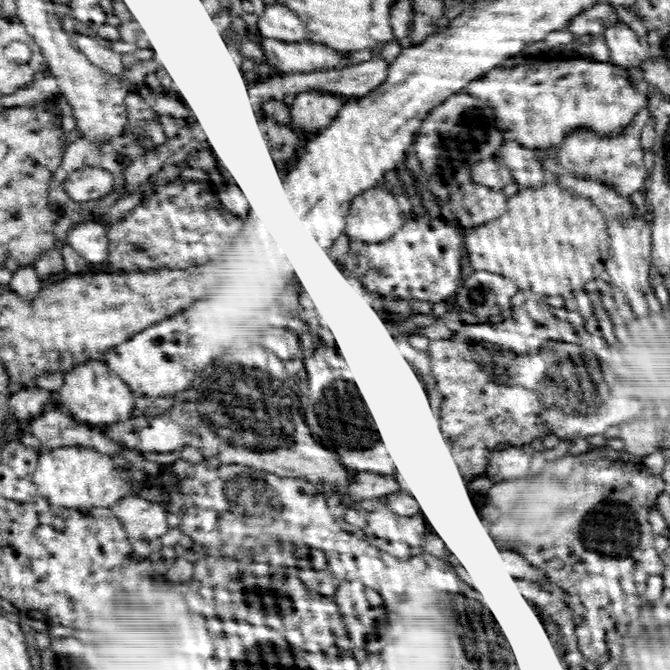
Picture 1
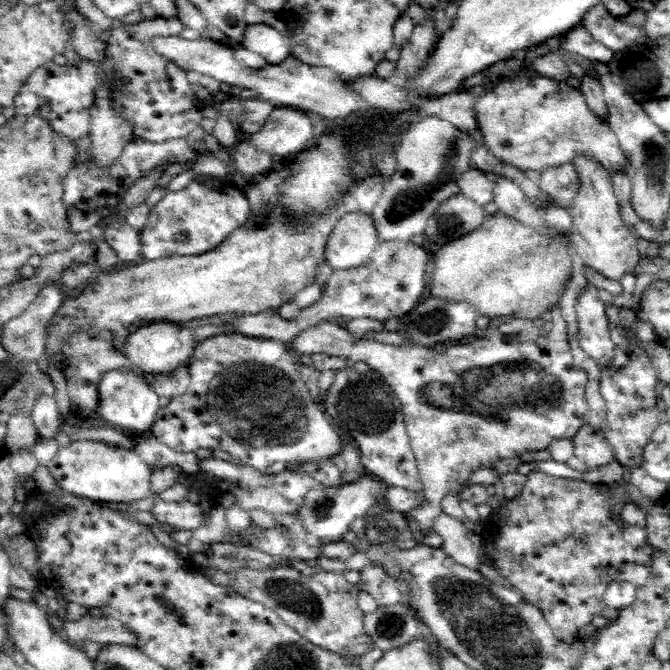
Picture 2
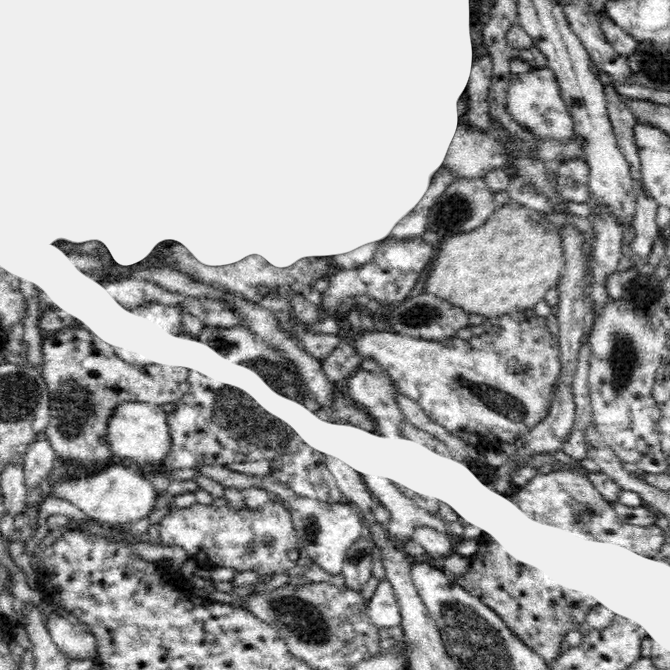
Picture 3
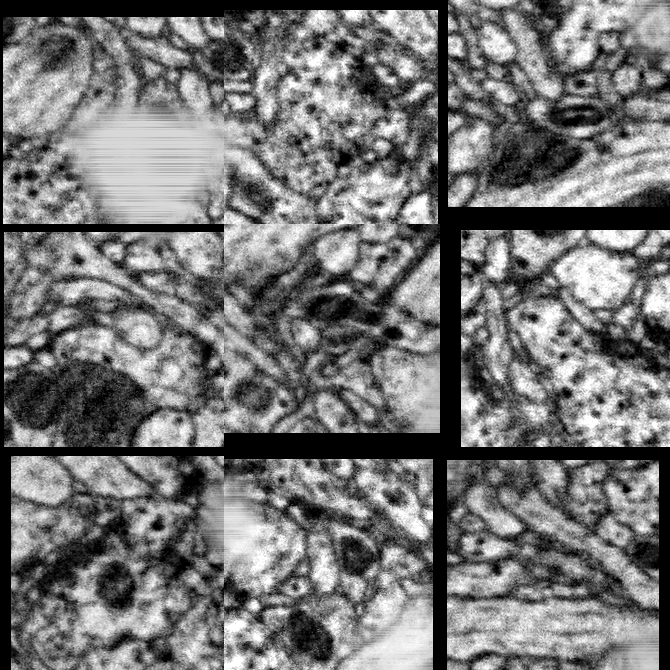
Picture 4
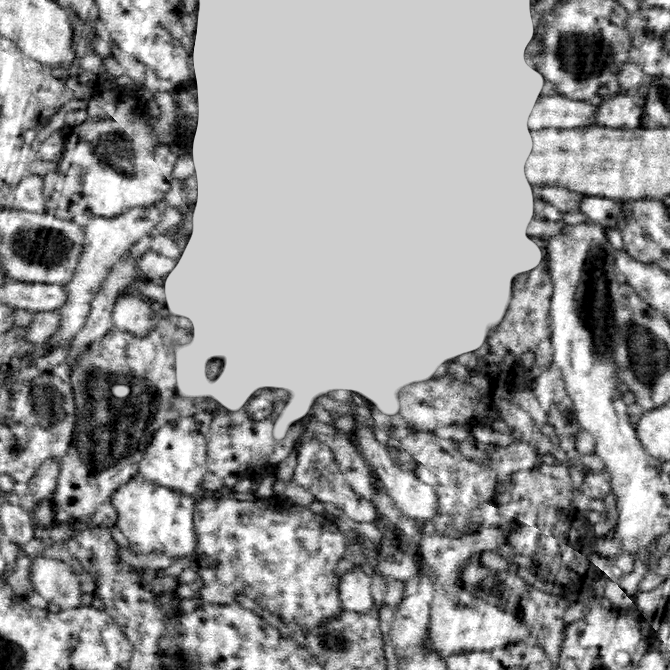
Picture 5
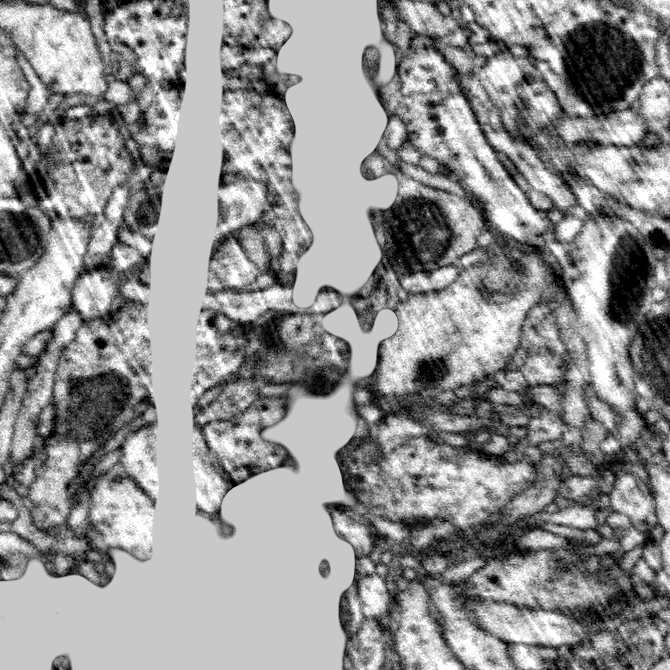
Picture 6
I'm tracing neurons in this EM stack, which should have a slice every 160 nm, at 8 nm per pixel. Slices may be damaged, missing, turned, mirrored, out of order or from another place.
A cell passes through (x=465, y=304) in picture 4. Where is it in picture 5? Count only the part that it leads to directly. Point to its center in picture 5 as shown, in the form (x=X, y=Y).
(x=42, y=486)

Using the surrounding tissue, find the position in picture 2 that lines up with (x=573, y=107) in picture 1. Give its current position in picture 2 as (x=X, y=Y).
(x=543, y=123)

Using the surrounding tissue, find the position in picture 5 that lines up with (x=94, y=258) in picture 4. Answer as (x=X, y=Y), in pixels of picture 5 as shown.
(x=102, y=260)

